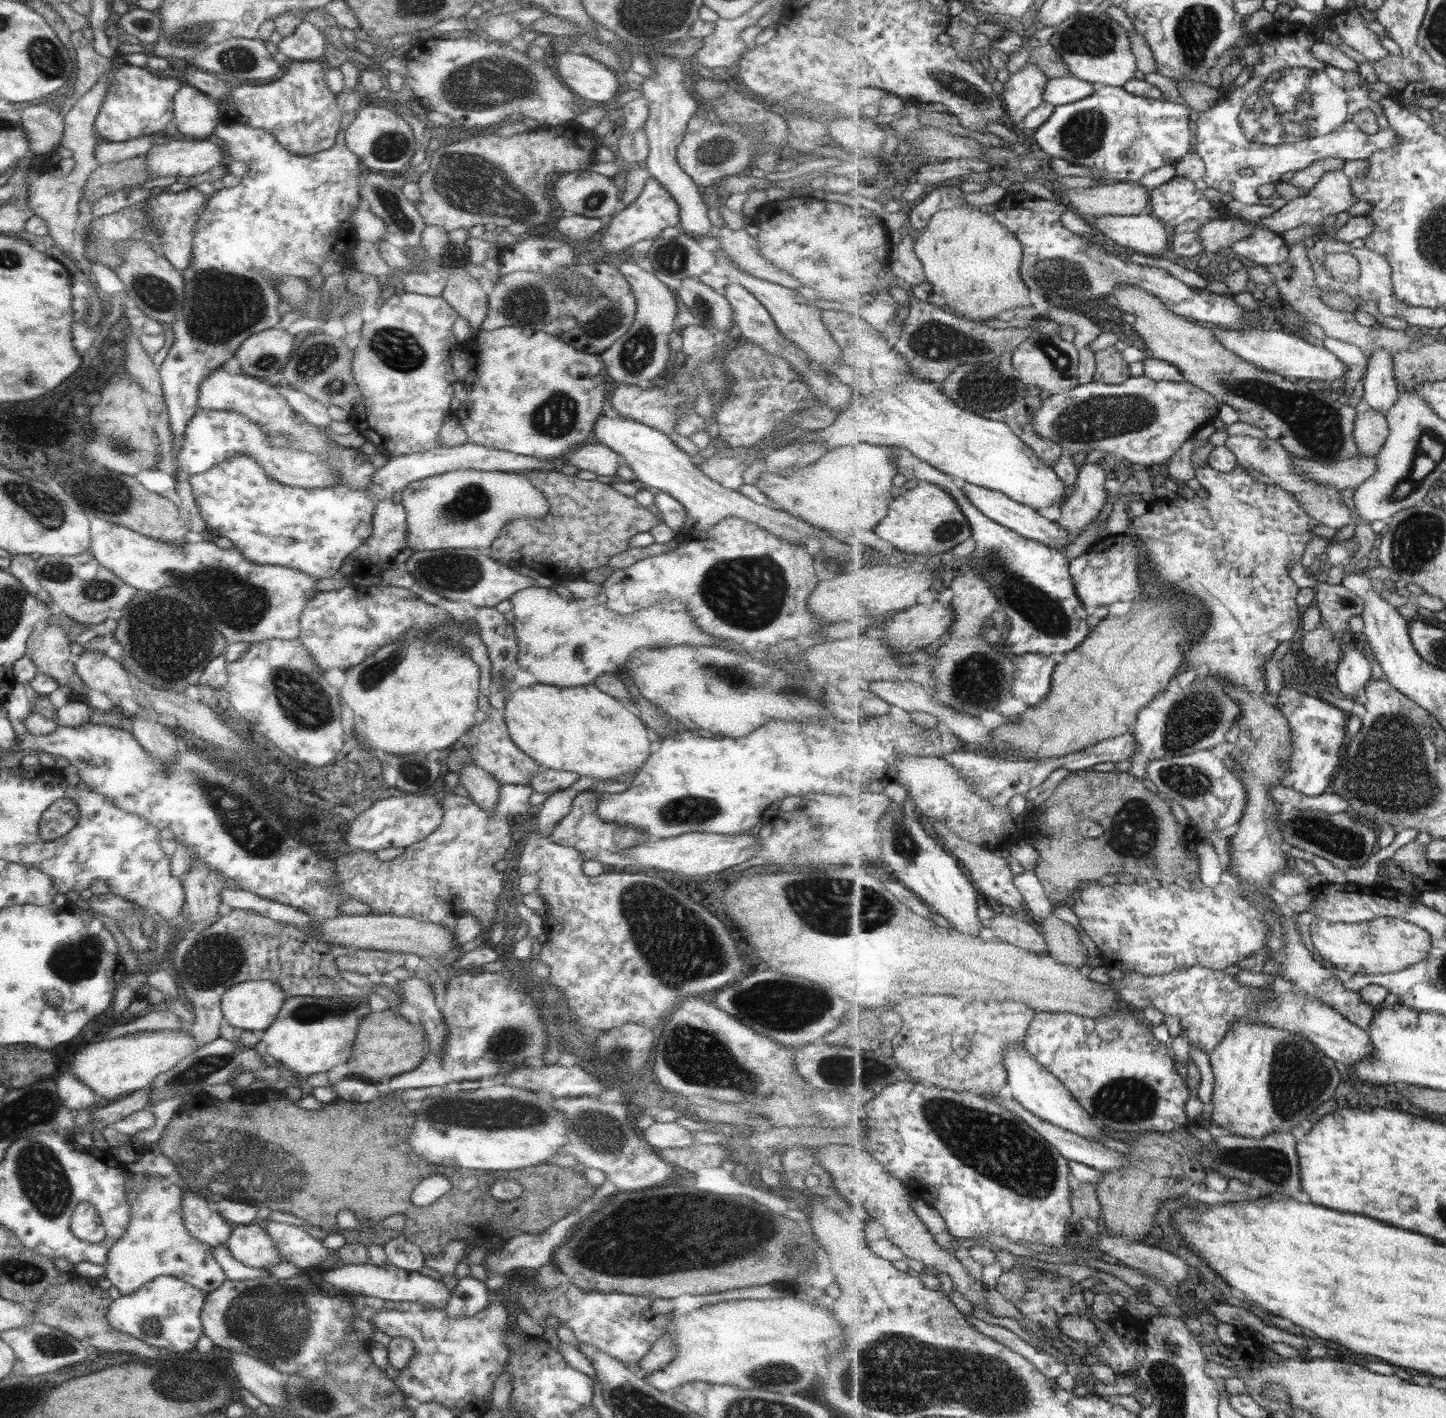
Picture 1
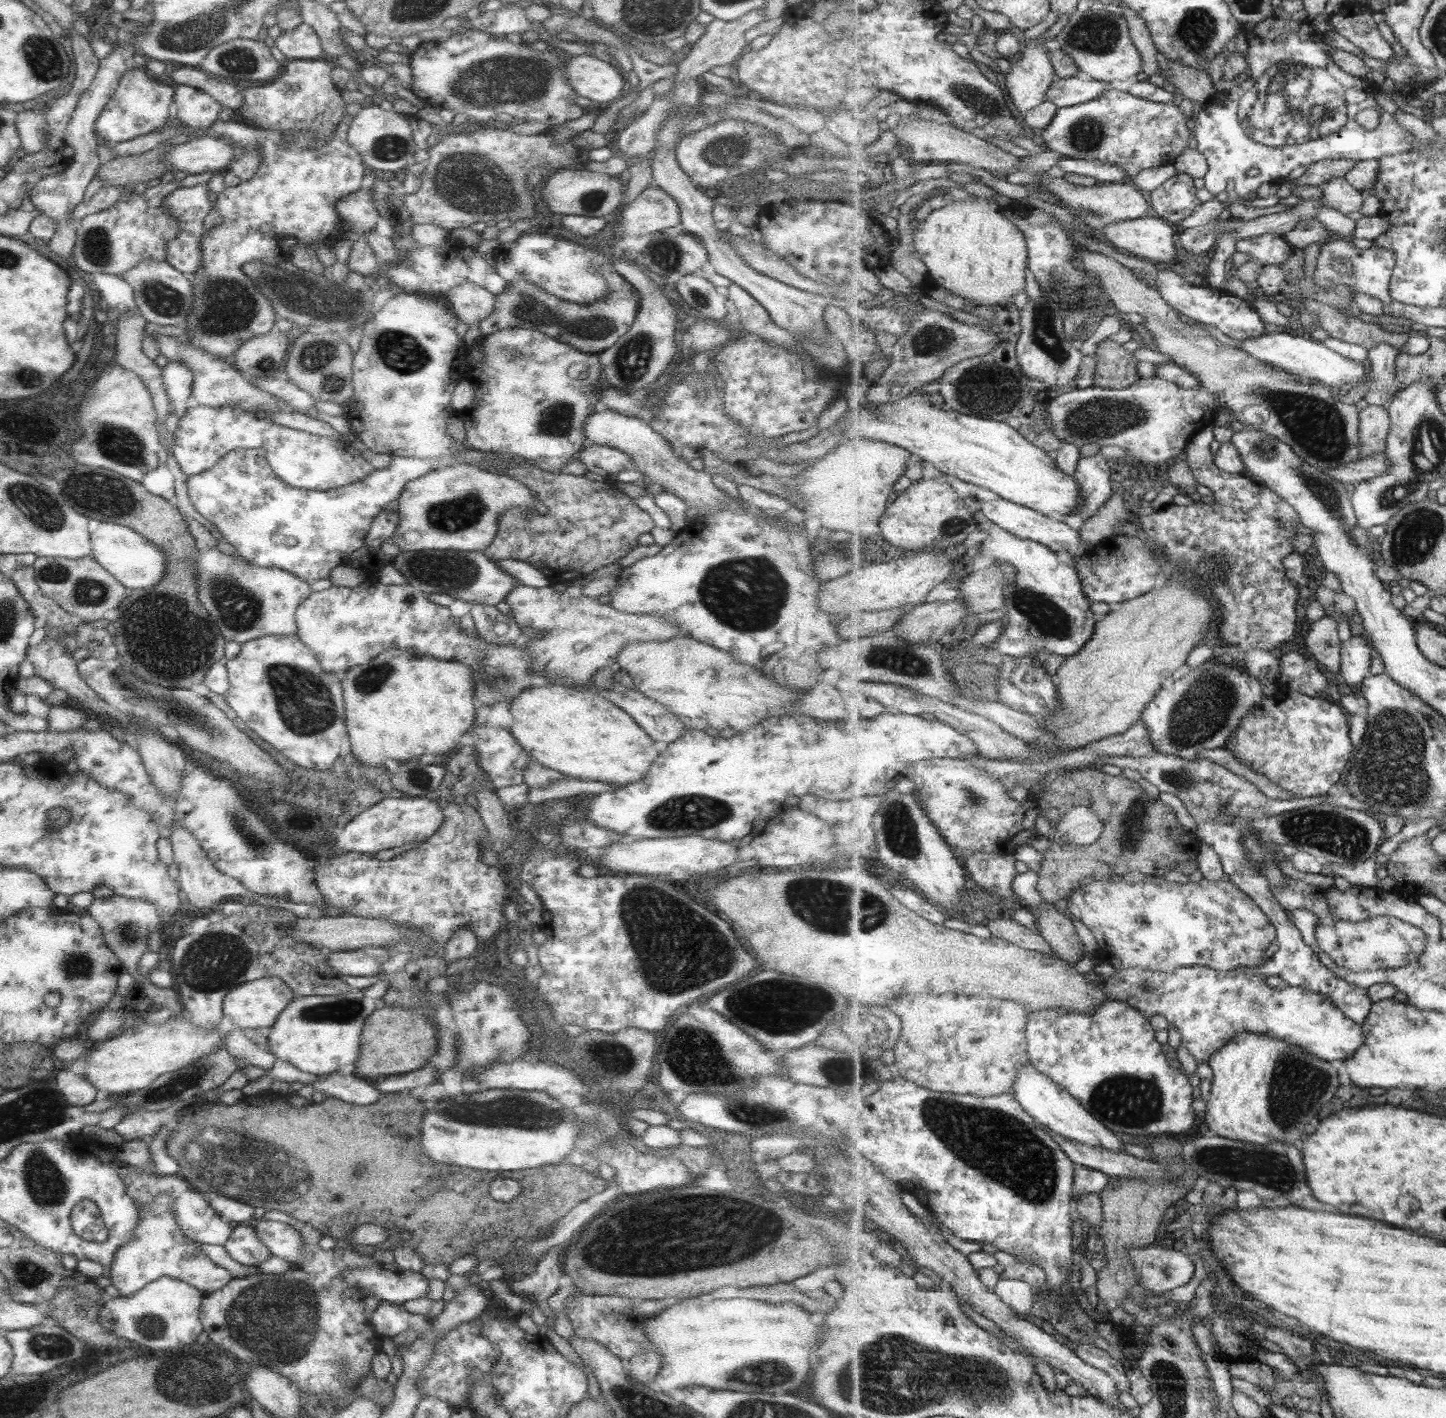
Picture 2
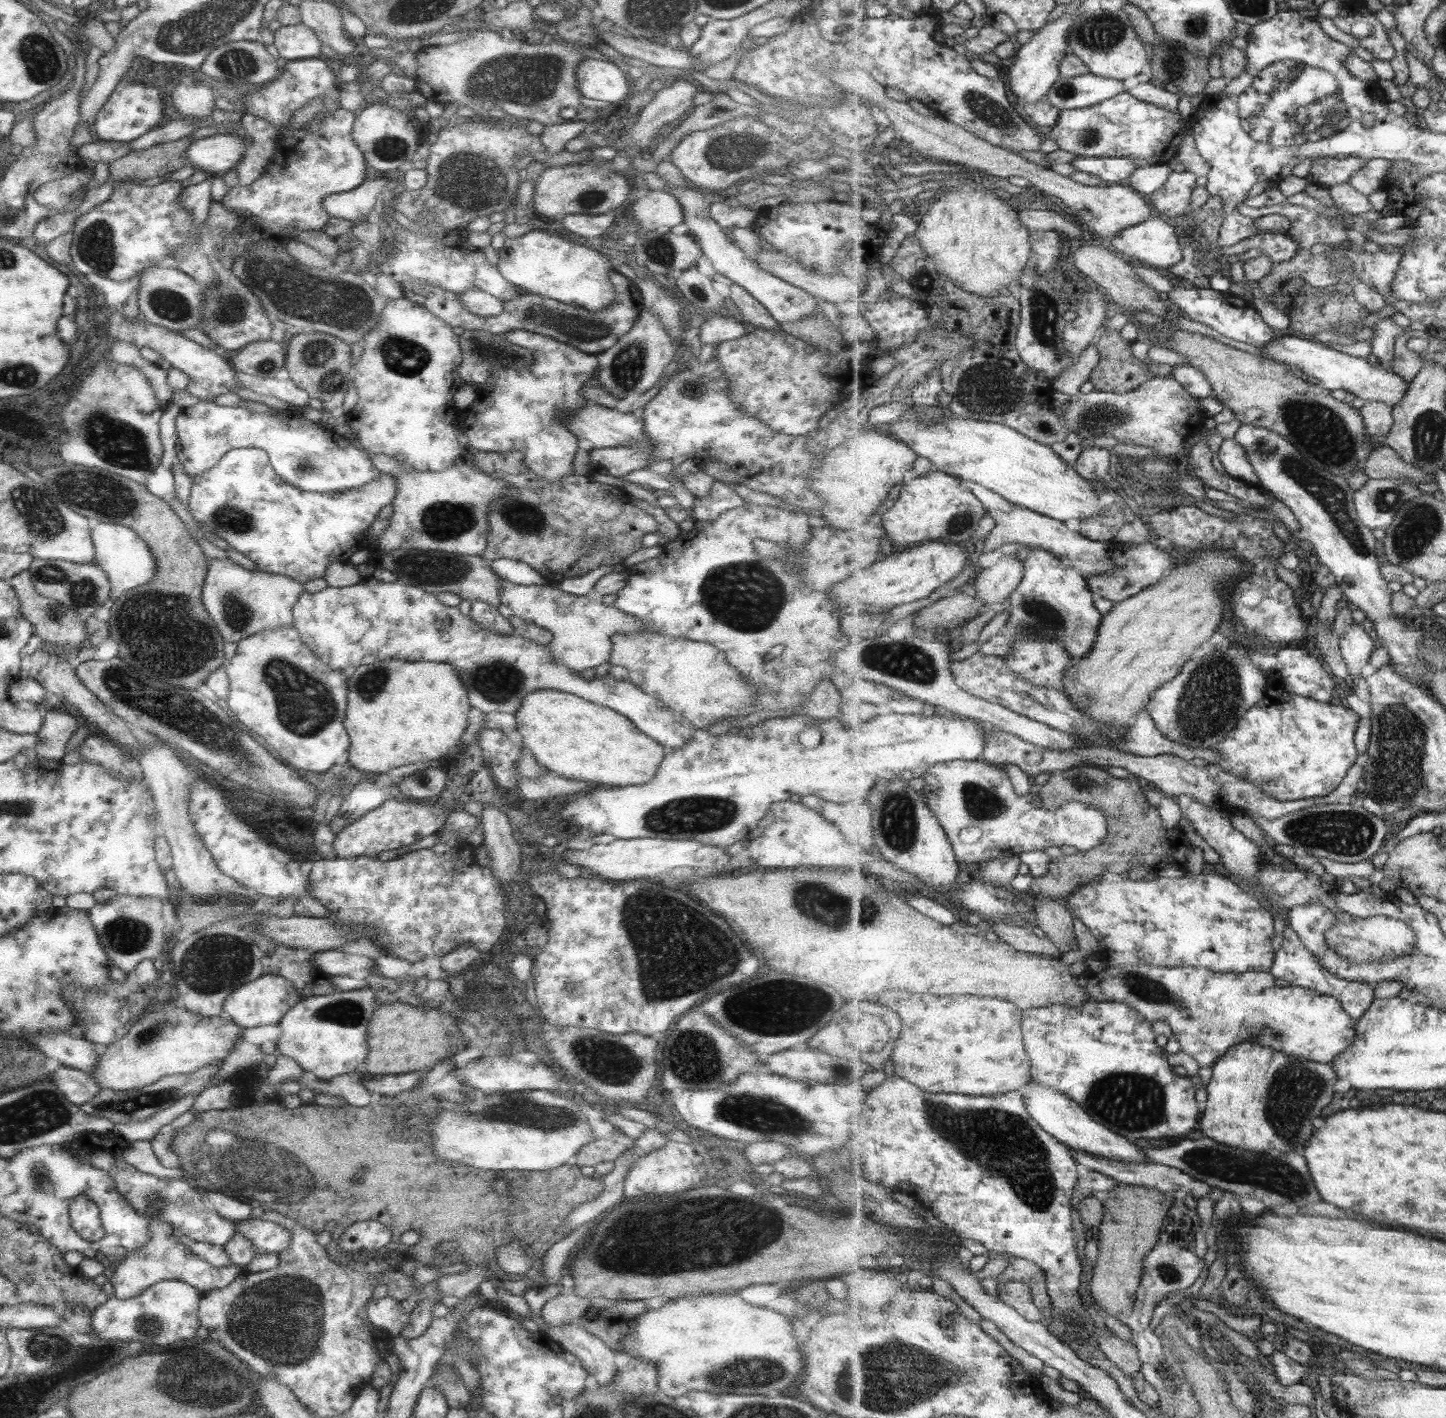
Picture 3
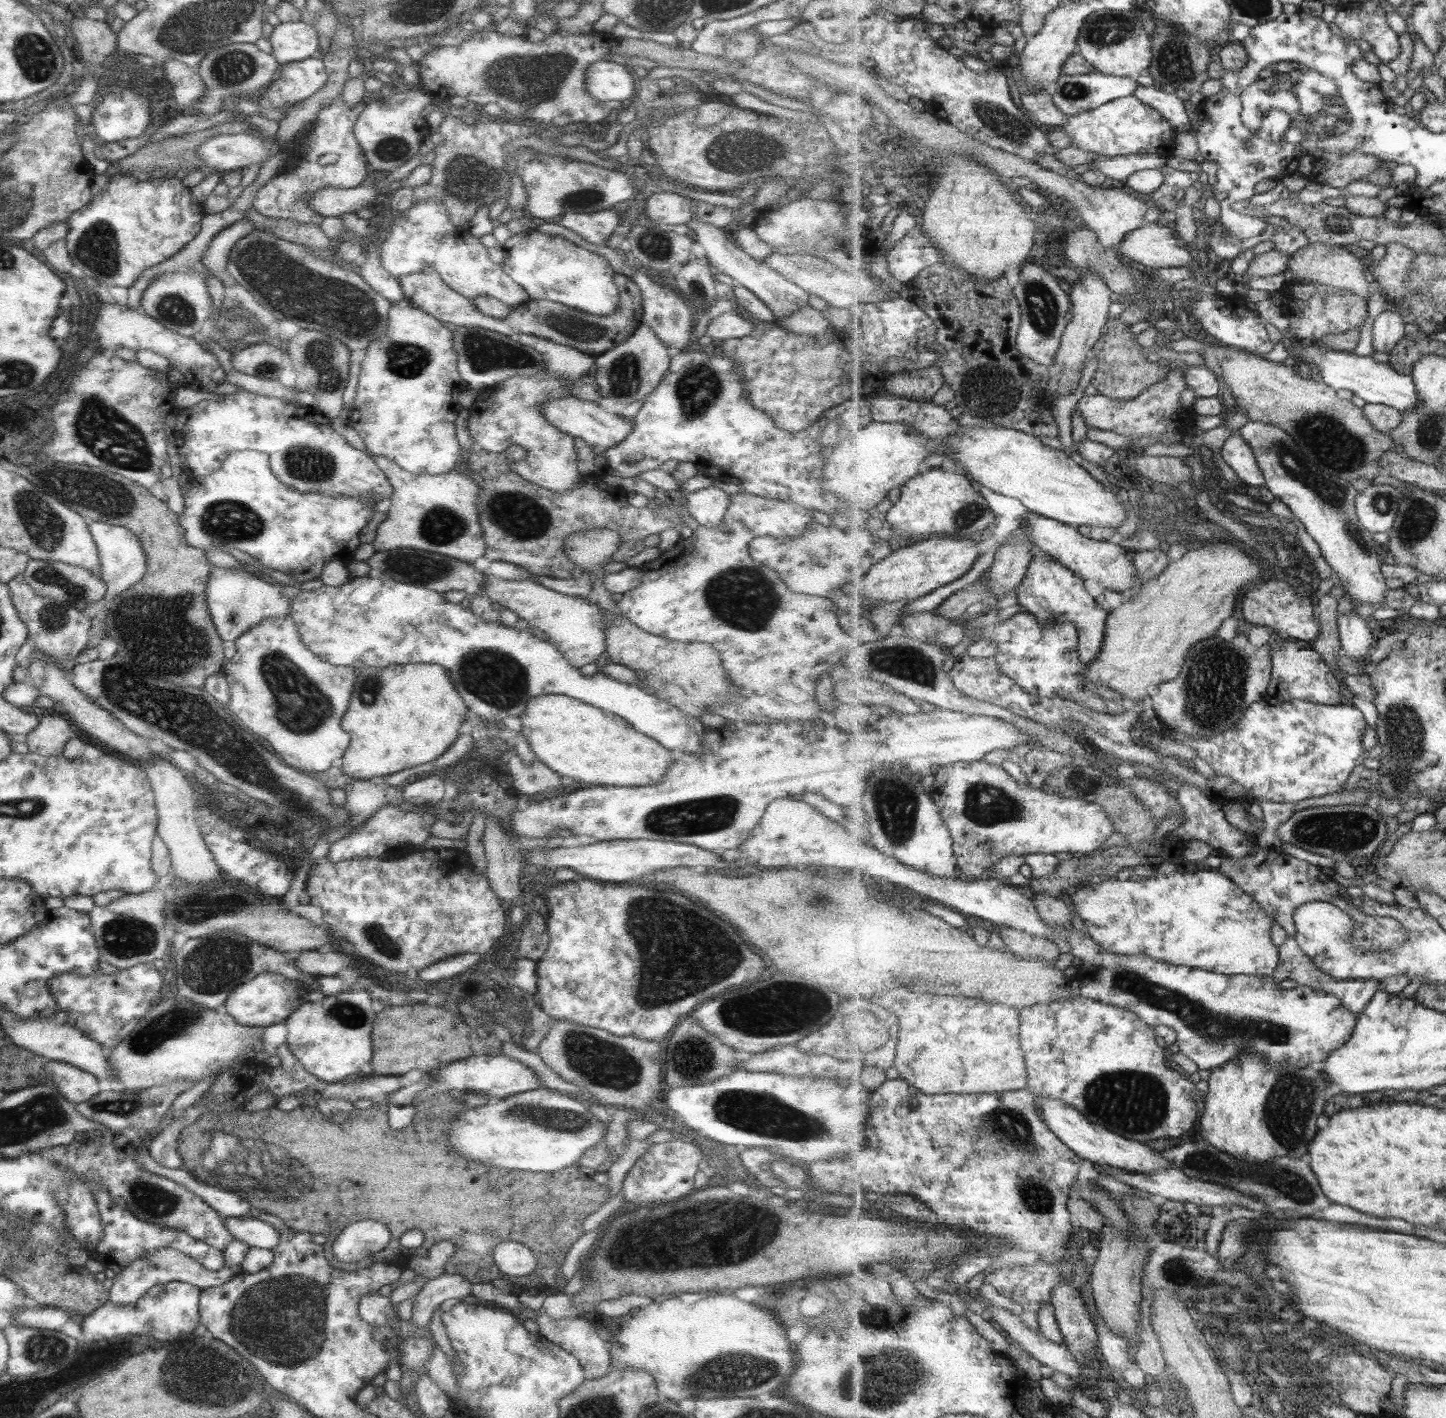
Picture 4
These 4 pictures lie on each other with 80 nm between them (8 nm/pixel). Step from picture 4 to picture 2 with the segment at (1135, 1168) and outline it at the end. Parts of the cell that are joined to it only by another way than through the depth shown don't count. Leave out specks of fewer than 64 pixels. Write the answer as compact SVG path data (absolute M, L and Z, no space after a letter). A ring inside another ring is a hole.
M1032 1062L1023 1065L1018 1070L1013 1093L1017 1102L1020 1102L1037 1122L1048 1126L1051 1130L1074 1141L1126 1152L1124 1150L1125 1143L1115 1136L1113 1130L1109 1130L1109 1127L1105 1126L1105 1123L1101 1120L1097 1120L1093 1114L1089 1114L1089 1110L1085 1110L1085 1106L1077 1098L1071 1096L1059 1084L1055 1084L1052 1078L1041 1072Z

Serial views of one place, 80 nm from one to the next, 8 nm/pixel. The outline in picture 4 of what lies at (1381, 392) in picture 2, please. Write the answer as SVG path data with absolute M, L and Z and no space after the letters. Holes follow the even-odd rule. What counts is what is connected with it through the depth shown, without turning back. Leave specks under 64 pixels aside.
M1384 309L1372 324L1373 350L1389 353L1406 334L1406 324L1401 314Z

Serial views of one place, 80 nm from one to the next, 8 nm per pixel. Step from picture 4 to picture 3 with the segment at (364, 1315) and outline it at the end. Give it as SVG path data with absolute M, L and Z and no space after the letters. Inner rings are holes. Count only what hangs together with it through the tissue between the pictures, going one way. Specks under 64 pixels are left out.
M391 1297L379 1299L369 1298L366 1302L367 1320L379 1331L389 1336L397 1336L409 1322L409 1313L401 1309L401 1305Z

